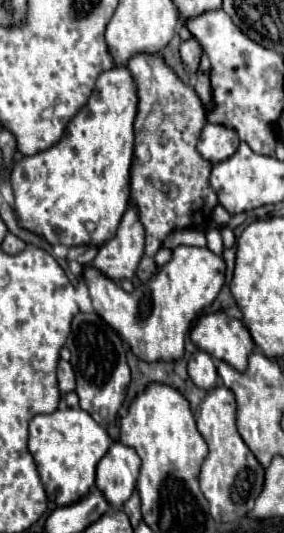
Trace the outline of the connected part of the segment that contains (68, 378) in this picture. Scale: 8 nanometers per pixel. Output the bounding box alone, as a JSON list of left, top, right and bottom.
[58,360,76,394]

